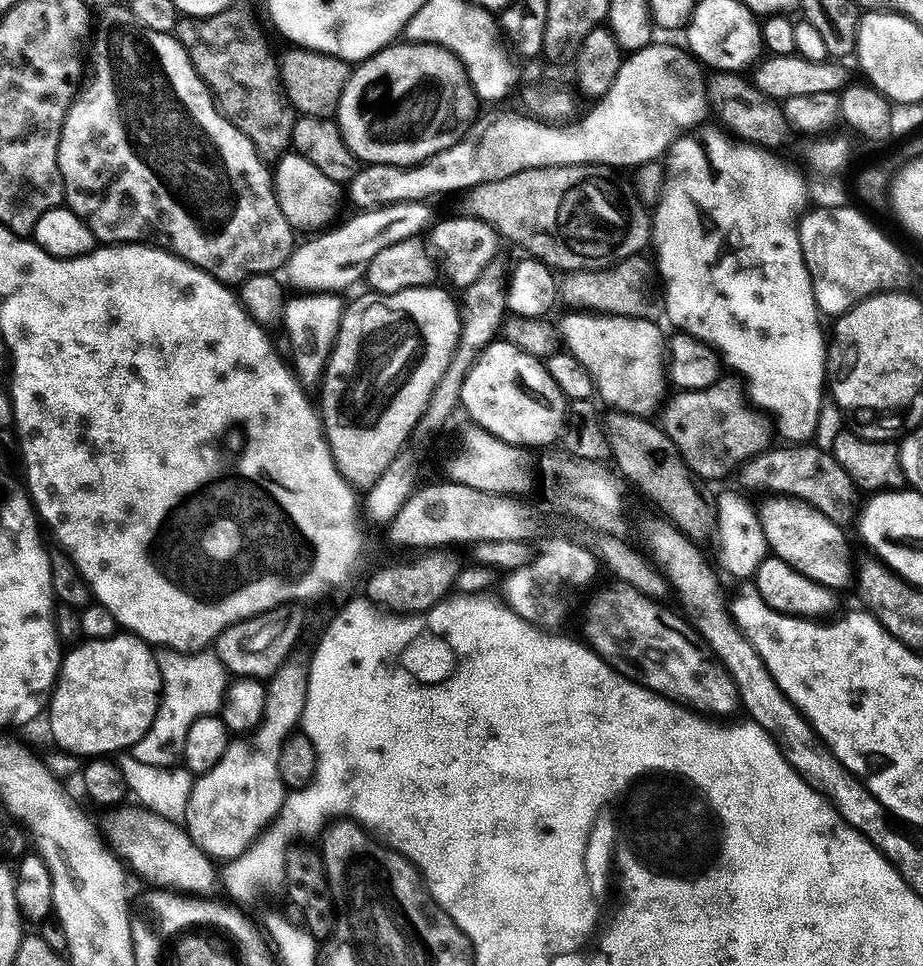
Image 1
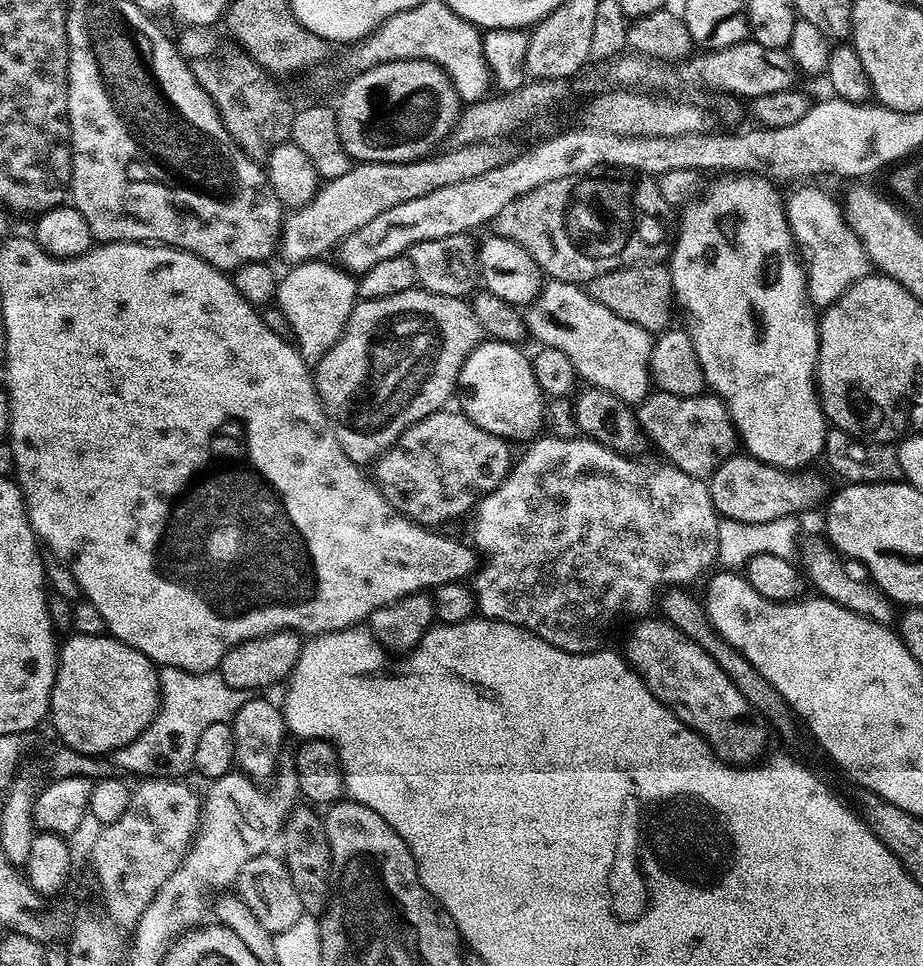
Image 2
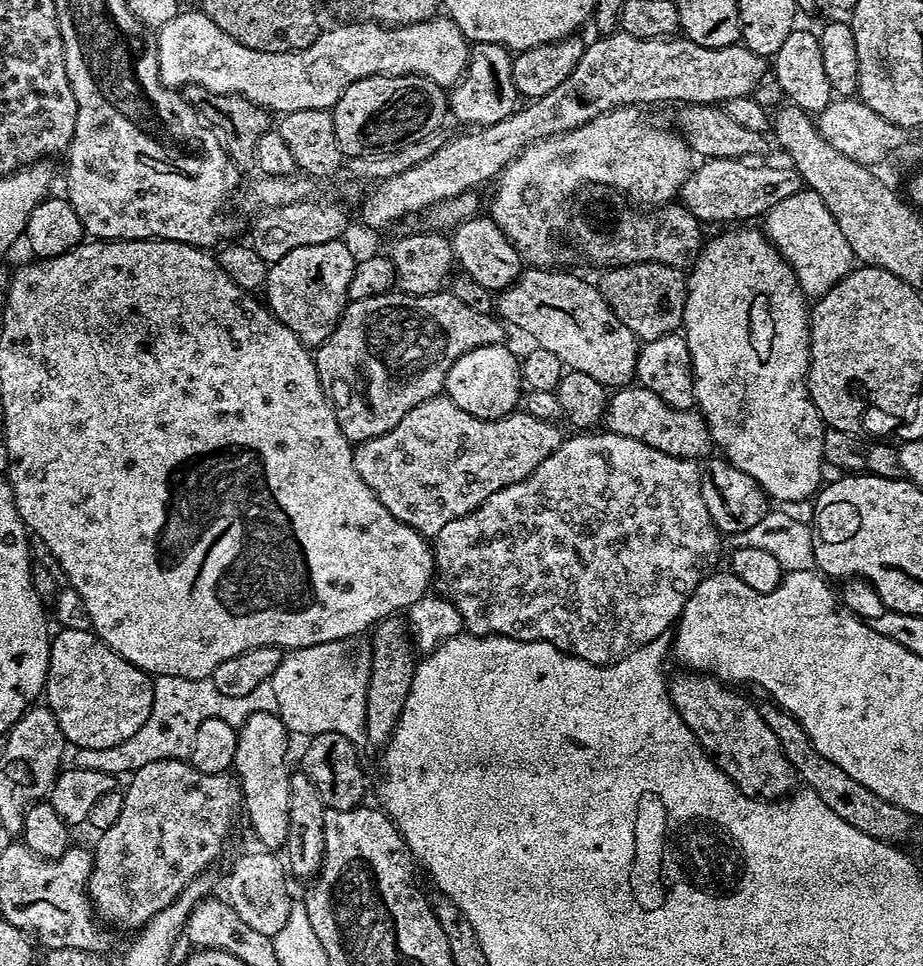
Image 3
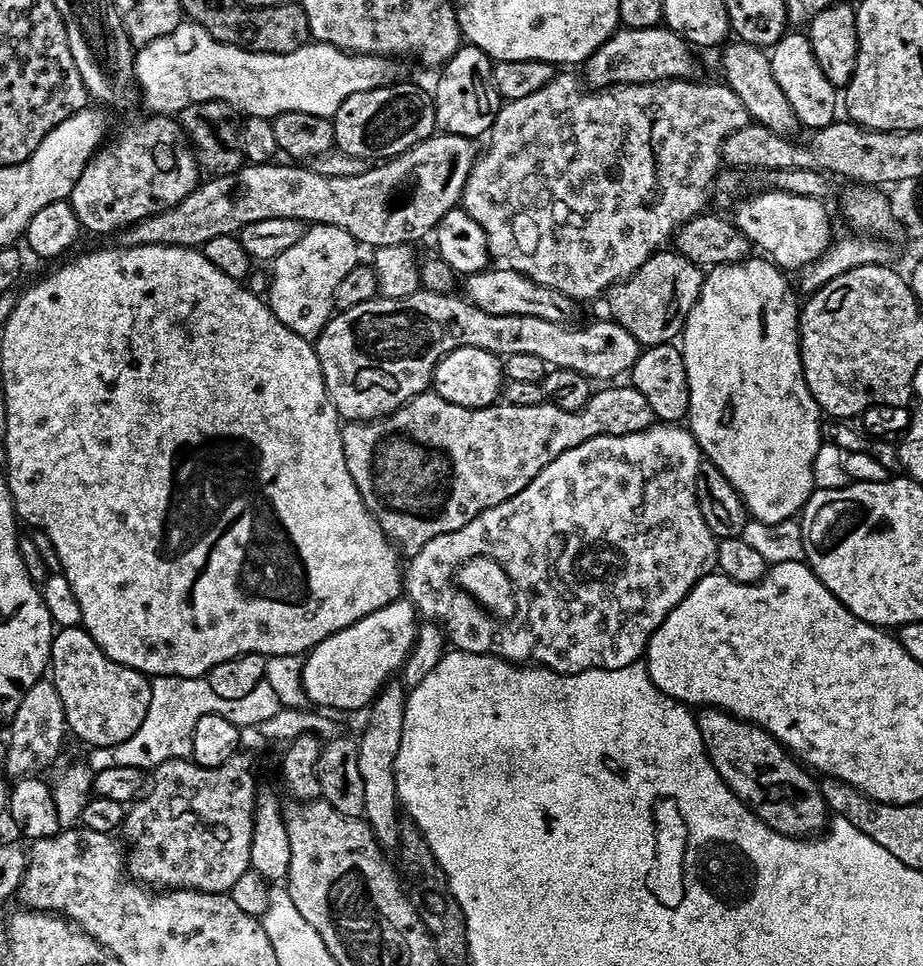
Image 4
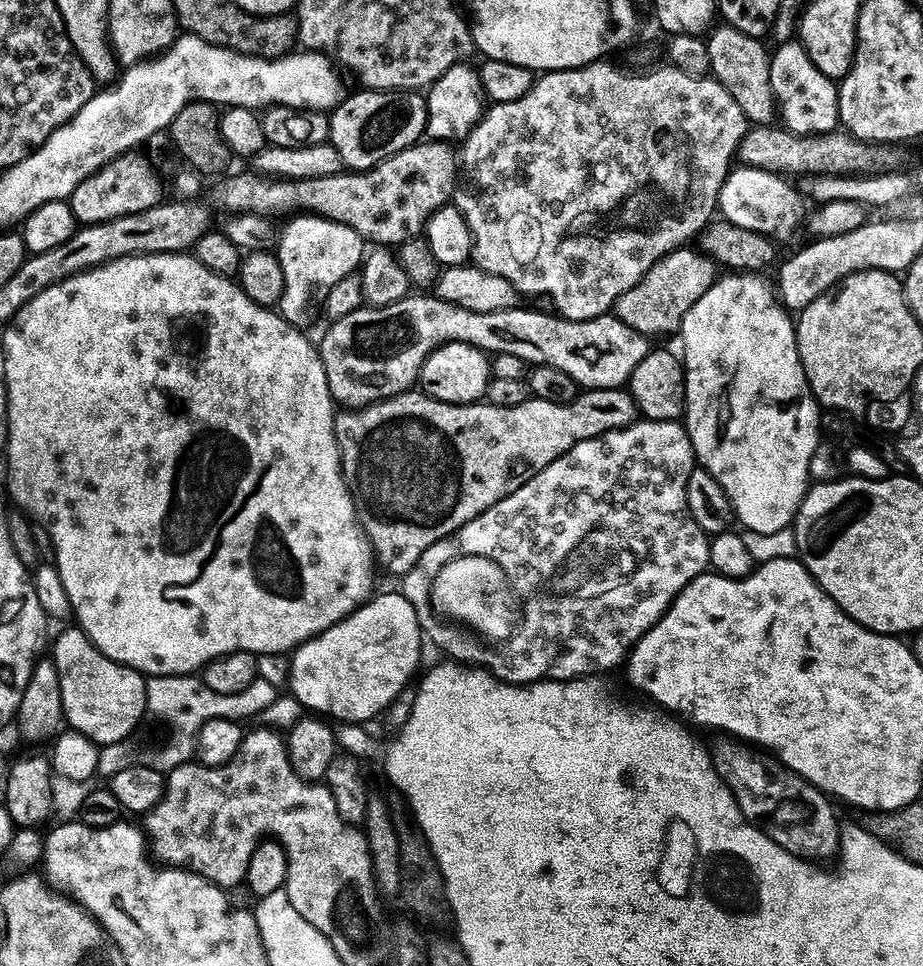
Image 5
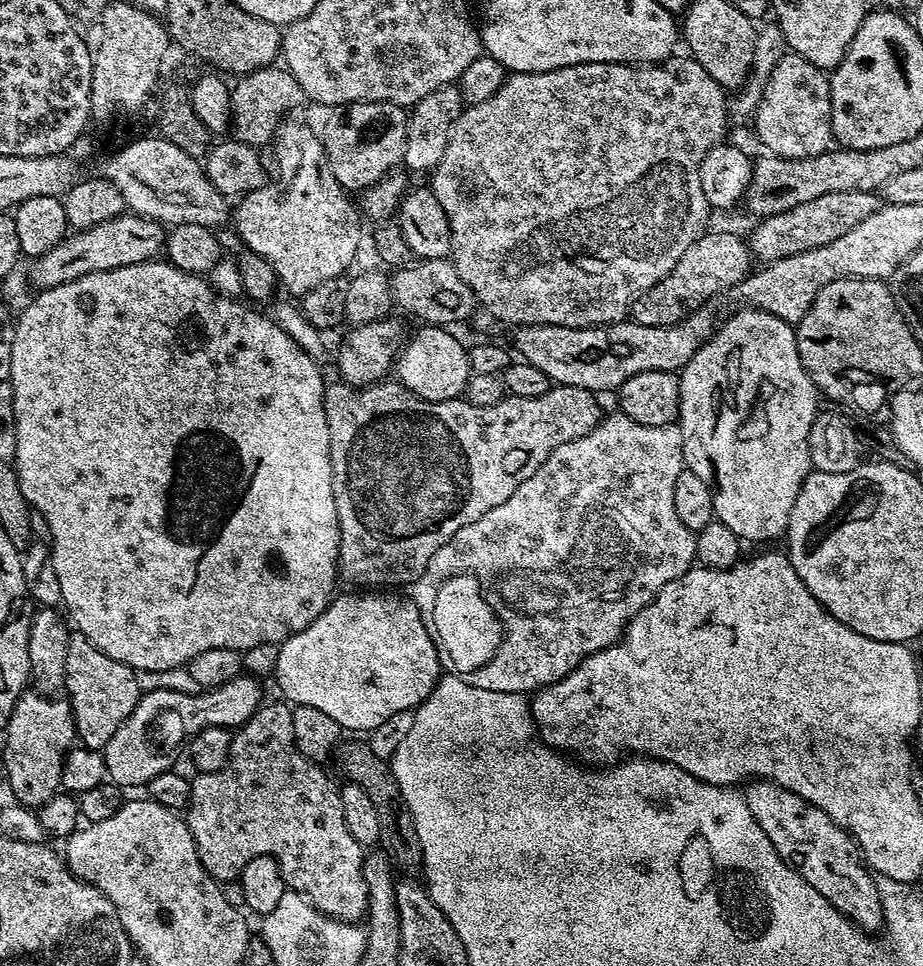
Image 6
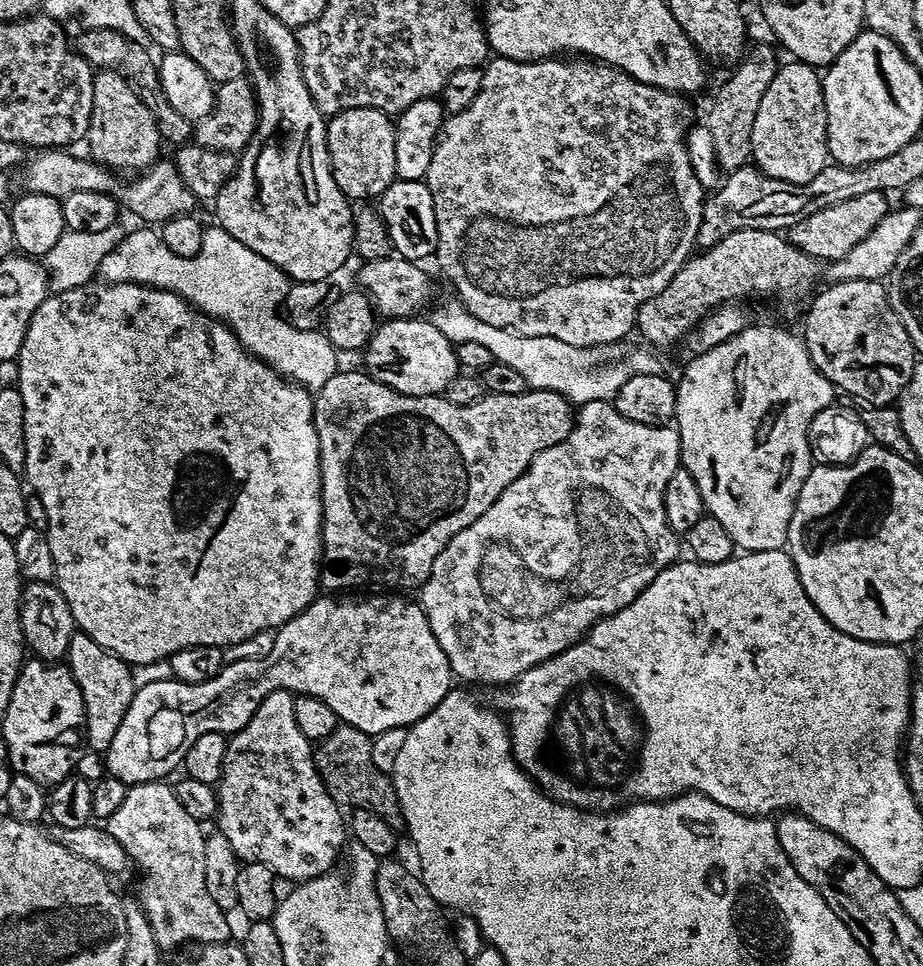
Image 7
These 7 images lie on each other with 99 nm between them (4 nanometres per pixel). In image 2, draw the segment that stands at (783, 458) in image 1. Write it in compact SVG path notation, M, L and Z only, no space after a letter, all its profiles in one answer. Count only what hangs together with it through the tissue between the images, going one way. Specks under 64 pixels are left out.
M734 454L730 458L726 458L726 462L722 462L722 466L718 466L718 470L714 470L714 474L707 481L707 486L717 513L721 517L737 519L738 522L771 522L783 516L791 517L793 514L799 514L798 512L804 512L807 508L814 507L815 504L823 505L826 500L824 480L820 476L815 476L812 470L779 468L747 454Z

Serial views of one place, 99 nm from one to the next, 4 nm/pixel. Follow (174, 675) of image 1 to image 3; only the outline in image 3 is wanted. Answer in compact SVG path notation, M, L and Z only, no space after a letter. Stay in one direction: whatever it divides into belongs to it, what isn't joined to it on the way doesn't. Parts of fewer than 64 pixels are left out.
M157 676L152 681L152 709L150 718L142 722L142 730L134 734L134 738L126 738L118 746L109 748L77 748L75 767L102 770L113 774L131 774L142 766L150 766L150 762L159 760L188 760L190 750L194 746L194 733L206 718L222 718L222 722L230 722L236 729L244 725L250 714L274 712L278 710L278 697L274 694L271 682L250 690L250 694L242 694L242 698L230 698L230 694L222 694L218 686L214 686L211 678L207 680L191 680L181 676Z

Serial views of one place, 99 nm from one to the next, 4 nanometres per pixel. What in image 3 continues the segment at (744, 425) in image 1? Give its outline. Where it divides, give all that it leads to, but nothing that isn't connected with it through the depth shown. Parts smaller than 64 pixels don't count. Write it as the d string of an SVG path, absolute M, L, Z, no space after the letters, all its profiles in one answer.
M625 386L611 393L606 428L619 436L634 438L646 446L654 446L654 450L662 450L662 454L670 454L683 460L699 461L700 456L707 457L708 448L713 447L708 424L699 411L691 408L674 410L674 406L666 406L666 402L658 398L658 394L650 394L650 390L639 386Z

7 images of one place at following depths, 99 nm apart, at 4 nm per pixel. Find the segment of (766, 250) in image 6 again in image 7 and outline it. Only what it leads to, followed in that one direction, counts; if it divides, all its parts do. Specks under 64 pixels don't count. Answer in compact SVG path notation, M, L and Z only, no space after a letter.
M883 192L874 194L862 194L858 198L846 198L846 202L834 202L822 210L814 210L802 222L786 229L788 241L798 250L810 254L818 262L831 262L838 258L844 258L882 222L882 218L887 216L890 211L888 205L889 197Z

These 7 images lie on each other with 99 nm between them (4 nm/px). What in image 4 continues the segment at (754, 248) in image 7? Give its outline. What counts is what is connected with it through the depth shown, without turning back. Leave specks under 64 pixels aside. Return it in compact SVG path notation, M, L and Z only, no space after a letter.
M656 252L649 260L642 262L634 274L608 289L607 315L623 326L641 346L673 343L683 333L686 318L698 302L705 275L701 265L690 262L690 258L680 252Z

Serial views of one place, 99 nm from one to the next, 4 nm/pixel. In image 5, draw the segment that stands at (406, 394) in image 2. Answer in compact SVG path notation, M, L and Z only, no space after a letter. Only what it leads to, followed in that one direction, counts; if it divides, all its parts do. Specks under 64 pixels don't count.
M409 294L403 296L398 302L390 302L386 306L361 306L358 310L354 310L350 314L346 314L346 318L338 318L331 321L324 332L324 337L318 340L320 349L320 357L322 358L322 366L326 370L326 382L330 386L330 394L333 401L337 405L344 408L362 408L365 404L373 404L376 400L385 400L391 396L396 396L400 392L409 391L420 379L420 368L426 362L428 355L434 349L439 348L441 344L448 344L450 341L462 342L463 344L473 344L474 347L480 349L485 354L515 354L517 358L522 358L525 365L535 366L538 364L549 364L558 370L562 370L562 374L570 374L570 378L574 378L574 382L584 390L590 388L618 388L627 385L630 374L634 370L634 366L638 366L638 362L642 362L642 358L646 358L646 354L650 351L649 337L642 335L638 330L634 330L630 326L626 326L626 322L622 322L615 314L605 314L603 316L595 316L589 320L567 320L565 316L548 312L535 312L532 308L523 308L517 306L507 308L506 310L494 310L493 312L475 312L474 310L466 310L462 306L454 306L440 299L434 294Z

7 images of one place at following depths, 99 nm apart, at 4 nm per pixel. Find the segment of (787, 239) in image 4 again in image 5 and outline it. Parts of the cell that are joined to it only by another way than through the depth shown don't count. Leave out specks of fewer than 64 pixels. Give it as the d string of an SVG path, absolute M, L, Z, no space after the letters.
M733 167L720 187L719 215L724 215L721 217L727 223L761 232L765 236L775 237L776 232L788 232L799 220L801 223L805 201L801 193L797 189L796 193L787 183L791 184L783 175L761 168Z

